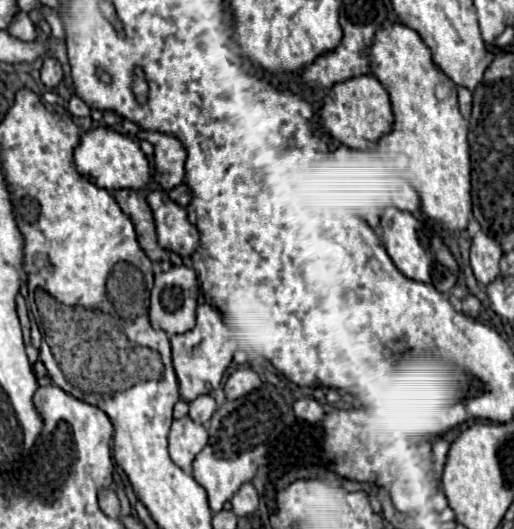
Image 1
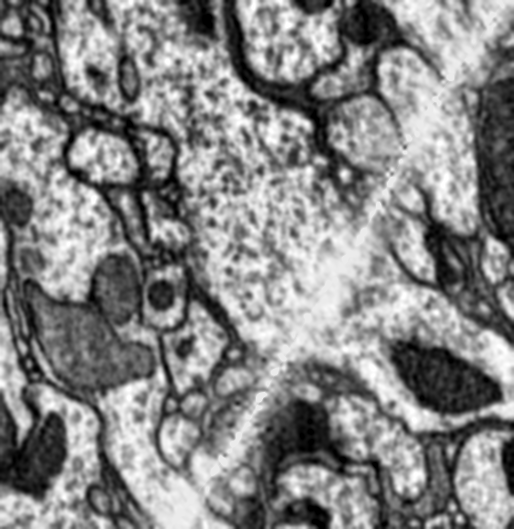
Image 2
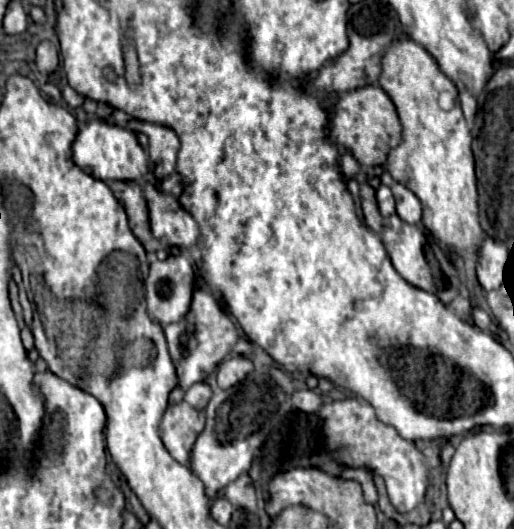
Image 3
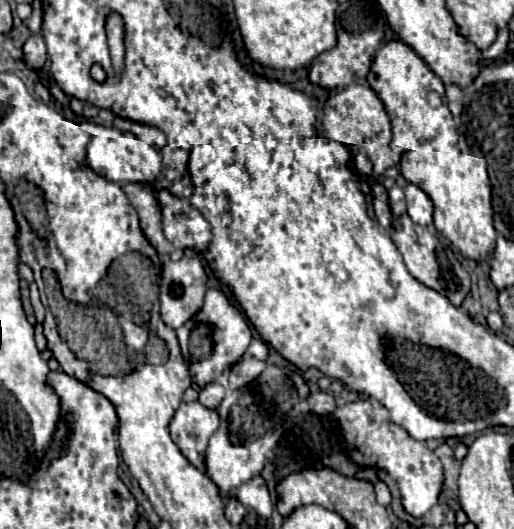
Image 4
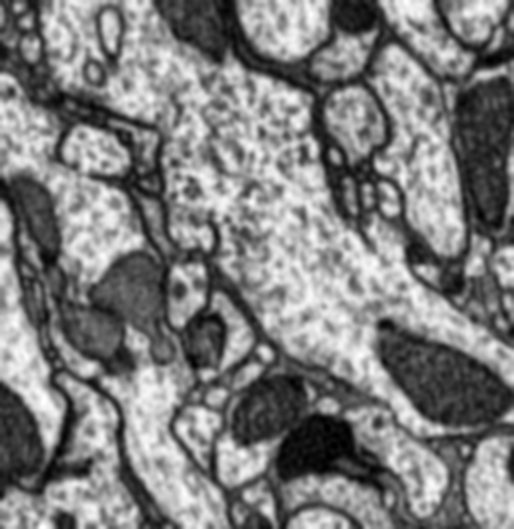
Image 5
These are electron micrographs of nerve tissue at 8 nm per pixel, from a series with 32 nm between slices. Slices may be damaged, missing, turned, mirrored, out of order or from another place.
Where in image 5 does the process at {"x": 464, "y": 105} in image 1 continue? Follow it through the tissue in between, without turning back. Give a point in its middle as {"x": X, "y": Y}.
{"x": 451, "y": 89}

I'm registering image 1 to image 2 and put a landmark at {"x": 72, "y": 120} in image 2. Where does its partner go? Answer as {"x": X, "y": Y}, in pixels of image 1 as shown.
{"x": 81, "y": 123}

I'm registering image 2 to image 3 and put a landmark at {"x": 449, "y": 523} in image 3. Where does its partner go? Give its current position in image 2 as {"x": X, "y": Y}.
{"x": 453, "y": 516}

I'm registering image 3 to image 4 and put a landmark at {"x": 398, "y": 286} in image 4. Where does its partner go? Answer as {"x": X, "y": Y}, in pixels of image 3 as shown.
{"x": 386, "y": 284}

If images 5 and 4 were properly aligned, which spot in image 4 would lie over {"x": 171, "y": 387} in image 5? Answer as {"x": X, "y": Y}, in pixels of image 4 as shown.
{"x": 166, "y": 385}

